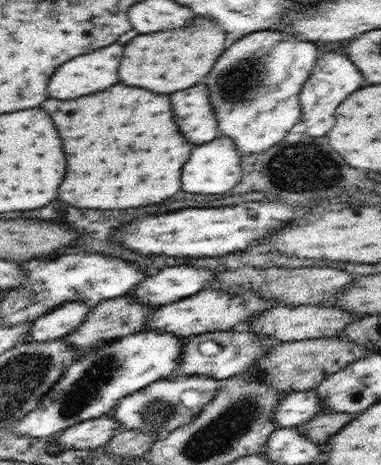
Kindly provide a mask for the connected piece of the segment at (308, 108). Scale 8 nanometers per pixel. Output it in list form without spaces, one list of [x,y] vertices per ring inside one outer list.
[[[328,52],[324,54],[314,70],[312,70],[312,76],[308,78],[308,81],[302,87],[299,94],[299,103],[301,108],[301,120],[305,121],[306,130],[310,136],[314,138],[320,138],[324,136],[336,122],[334,118],[334,112],[336,108],[352,94],[356,92],[360,86],[362,86],[364,78],[360,74],[360,70],[354,66],[354,62],[348,60],[346,54],[338,54],[338,52]]]

